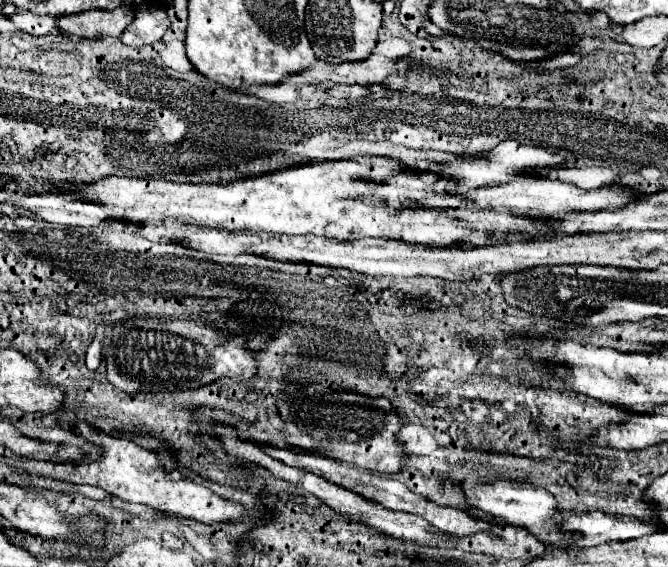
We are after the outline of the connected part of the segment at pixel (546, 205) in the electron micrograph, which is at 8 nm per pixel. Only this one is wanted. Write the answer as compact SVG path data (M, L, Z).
M515 178L511 182L499 184L499 186L485 186L477 190L469 190L465 194L455 194L449 198L419 198L413 200L415 206L421 208L461 208L465 204L471 204L473 208L487 208L487 210L509 210L513 214L527 214L533 210L537 216L563 216L563 214L577 214L577 212L595 212L595 210L619 210L625 204L635 200L635 192L621 186L603 186L597 190L581 190L573 184L551 180L551 178Z

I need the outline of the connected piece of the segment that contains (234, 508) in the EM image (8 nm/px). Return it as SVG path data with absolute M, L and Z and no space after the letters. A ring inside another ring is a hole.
M79 422L77 426L79 436L83 436L87 442L99 446L103 450L103 460L93 462L93 464L53 464L53 462L35 462L35 460L21 460L15 462L17 468L25 472L39 472L63 482L73 482L73 484L89 484L89 486L99 486L107 490L113 496L119 496L125 502L137 502L145 504L149 508L155 508L159 512L175 514L181 518L191 518L199 522L233 522L245 516L245 508L235 502L227 502L213 494L209 488L203 488L199 484L181 480L181 482L171 482L169 474L163 470L159 464L159 458L155 452L149 452L135 442L113 438L109 434L97 432L91 428L87 422Z

